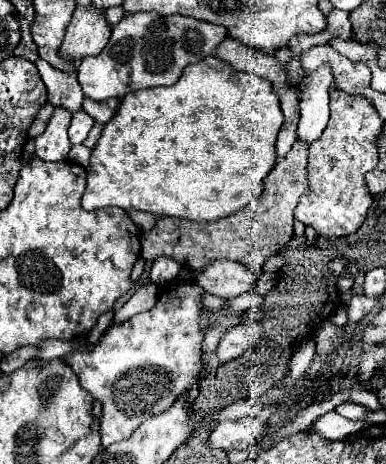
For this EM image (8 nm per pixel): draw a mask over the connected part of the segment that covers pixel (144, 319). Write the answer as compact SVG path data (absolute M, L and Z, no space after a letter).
M175 278L173 282L161 286L157 304L141 314L131 316L123 324L109 324L107 330L99 336L99 340L89 346L87 340L79 344L77 350L65 354L65 364L77 374L81 386L91 392L93 398L97 398L103 404L103 412L99 418L99 434L101 434L101 446L107 448L115 440L129 438L131 432L145 422L149 416L155 416L159 412L169 410L185 392L193 388L201 380L203 362L201 362L201 344L203 344L203 332L201 332L201 316L207 312L203 306L203 294L205 290L189 280Z

